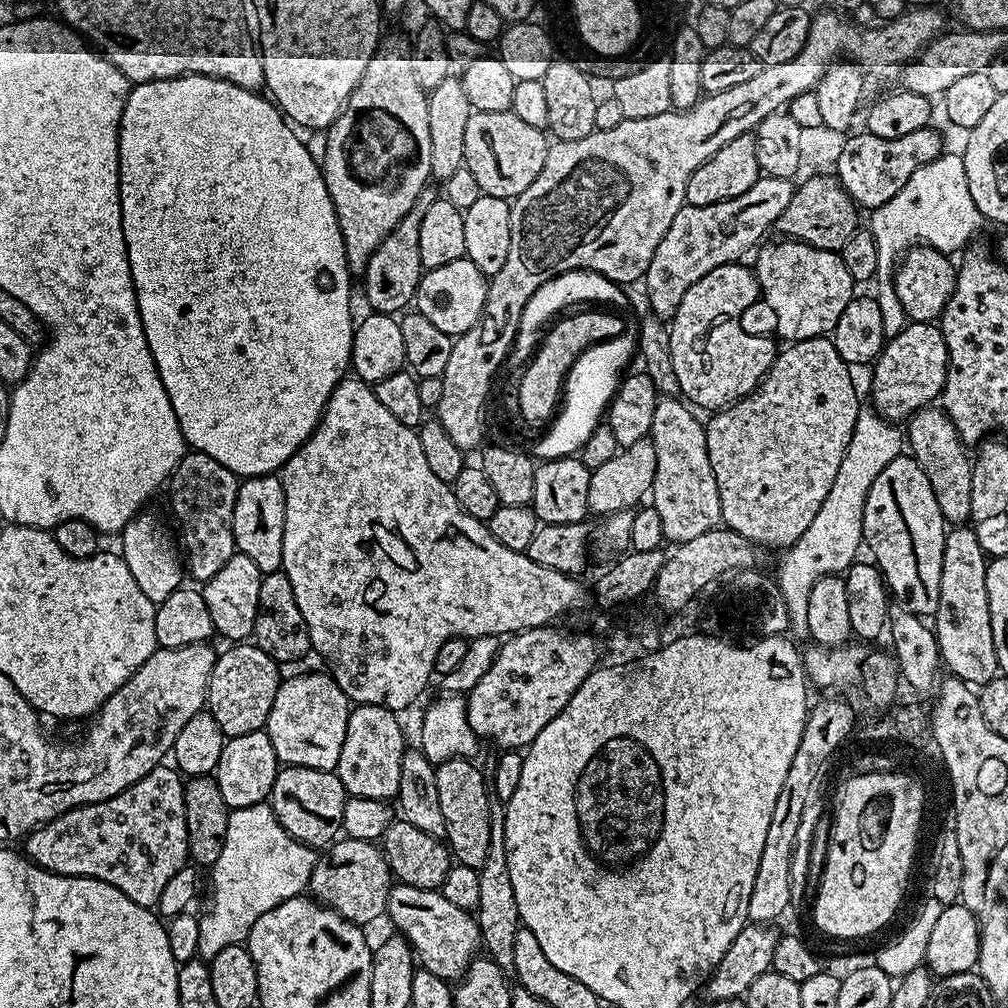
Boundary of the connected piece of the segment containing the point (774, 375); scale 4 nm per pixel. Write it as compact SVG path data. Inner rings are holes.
M815 336L809 340L797 340L789 343L785 350L777 351L776 361L770 366L770 370L760 381L758 387L750 394L746 394L741 400L736 400L726 408L721 408L715 413L712 421L706 424L706 450L710 454L710 466L714 470L714 478L718 482L718 498L720 499L720 519L723 527L742 534L750 543L763 546L769 544L772 548L787 550L792 547L802 534L810 527L810 522L818 515L822 502L826 499L826 493L834 483L834 477L838 475L838 466L842 466L842 458L850 446L850 434L854 434L854 422L858 422L858 414L862 407L862 401L856 397L856 384L852 381L853 369L838 354L828 336Z

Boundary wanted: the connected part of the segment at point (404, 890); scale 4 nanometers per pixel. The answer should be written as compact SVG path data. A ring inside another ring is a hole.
M399 882L393 883L392 889L388 891L388 911L387 919L392 919L392 924L397 933L407 940L411 946L415 959L419 967L425 972L434 974L438 978L449 982L459 981L464 971L469 968L472 961L477 959L481 951L482 943L480 938L477 917L472 912L458 910L458 906L453 906L441 892L435 888L419 888Z

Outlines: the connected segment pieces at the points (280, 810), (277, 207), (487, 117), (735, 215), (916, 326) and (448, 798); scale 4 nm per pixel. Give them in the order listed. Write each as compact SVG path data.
M284 766L277 771L274 778L270 803L274 814L278 818L278 822L294 839L307 844L313 850L324 850L341 835L344 826L342 822L342 810L346 810L348 797L348 791L342 786L342 782L335 771L327 772L326 770L318 770L317 768Z
M175 76L169 80L151 80L145 84L133 87L126 98L126 106L122 110L120 123L120 205L122 206L122 230L126 238L128 261L132 271L132 281L136 287L136 301L142 318L142 326L146 334L146 342L150 346L150 354L156 363L158 374L162 378L162 386L166 386L166 394L170 398L170 406L174 406L174 414L178 418L178 426L182 430L185 441L195 451L210 454L214 462L222 462L226 470L241 478L249 476L271 476L279 473L285 462L299 450L310 438L310 434L320 424L320 415L324 412L330 394L336 389L341 380L345 379L352 363L352 333L354 319L352 320L352 284L348 271L348 259L344 250L344 239L338 226L338 218L334 210L334 202L330 202L330 194L326 190L324 173L321 165L310 156L303 139L296 137L297 129L286 119L283 112L267 95L259 91L234 86L234 82L219 80L213 76Z
M473 110L466 122L464 141L464 168L474 178L474 182L478 182L481 193L509 202L522 194L522 190L526 190L526 186L530 186L534 178L538 178L550 147L545 129L522 122L522 118L518 118L518 114L511 110Z
M761 175L754 186L750 186L746 194L738 194L738 198L710 206L685 203L678 214L674 214L674 222L670 222L670 230L666 230L662 242L658 242L658 250L654 250L654 258L650 258L648 273L642 281L653 314L671 318L682 302L682 294L686 294L698 278L706 278L706 274L718 270L718 266L743 261L744 255L751 253L767 232L773 231L776 219L790 203L793 189L792 180Z
M916 321L907 323L898 335L885 343L872 370L871 403L884 419L898 424L929 407L943 392L948 373L948 347L939 325Z
M471 759L442 761L435 765L438 803L446 822L446 843L456 864L465 864L479 870L486 862L490 847L490 818L488 804L490 788L486 776L475 768Z

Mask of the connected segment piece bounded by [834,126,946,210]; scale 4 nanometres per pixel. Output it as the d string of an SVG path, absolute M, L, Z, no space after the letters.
M935 127L914 130L914 134L905 134L903 138L878 138L873 132L861 130L857 136L849 135L842 146L834 175L841 186L848 192L854 203L861 209L871 210L890 202L906 182L910 182L910 174L926 162L934 162L945 151L946 145L940 141Z

